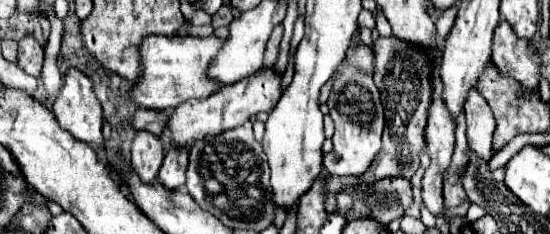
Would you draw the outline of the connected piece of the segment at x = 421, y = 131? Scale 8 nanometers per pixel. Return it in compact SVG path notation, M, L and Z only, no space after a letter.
M379 37L373 45L375 53L375 73L373 81L381 93L383 111L385 111L385 133L383 133L383 147L377 153L373 165L361 181L379 181L385 177L399 177L399 163L401 163L401 177L411 179L419 169L419 153L425 147L425 127L427 115L431 105L431 75L433 65L417 45L409 45L407 41L397 41L397 37Z

